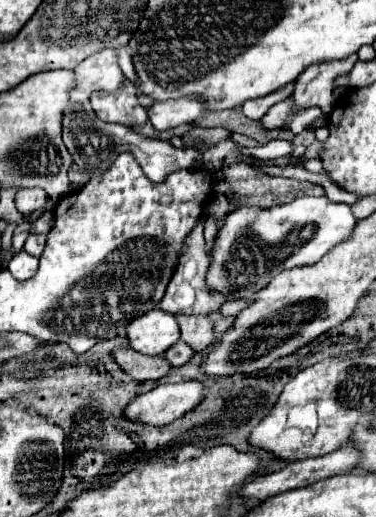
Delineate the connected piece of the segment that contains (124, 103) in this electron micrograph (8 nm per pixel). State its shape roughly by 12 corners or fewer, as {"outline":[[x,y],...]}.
{"outline":[[123,81],[115,93],[93,93],[101,121],[141,127],[147,111],[135,85]]}

